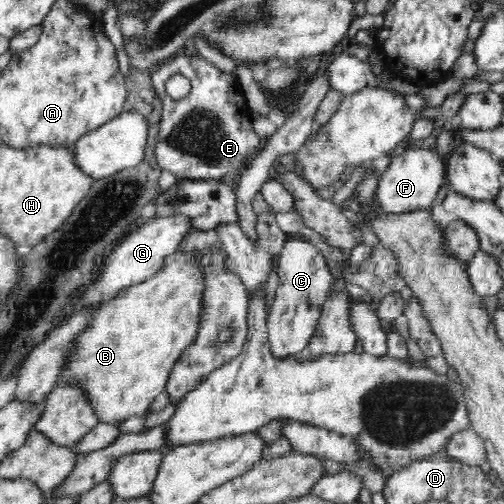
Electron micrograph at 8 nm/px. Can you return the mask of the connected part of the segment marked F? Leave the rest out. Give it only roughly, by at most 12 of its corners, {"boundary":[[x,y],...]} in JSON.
{"boundary":[[427,142],[392,158],[377,210],[428,209],[448,185],[446,157]]}

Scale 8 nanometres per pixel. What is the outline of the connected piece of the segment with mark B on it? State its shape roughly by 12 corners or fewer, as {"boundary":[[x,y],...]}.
{"boundary":[[204,251],[104,301],[62,382],[99,421],[148,412],[196,344]]}

